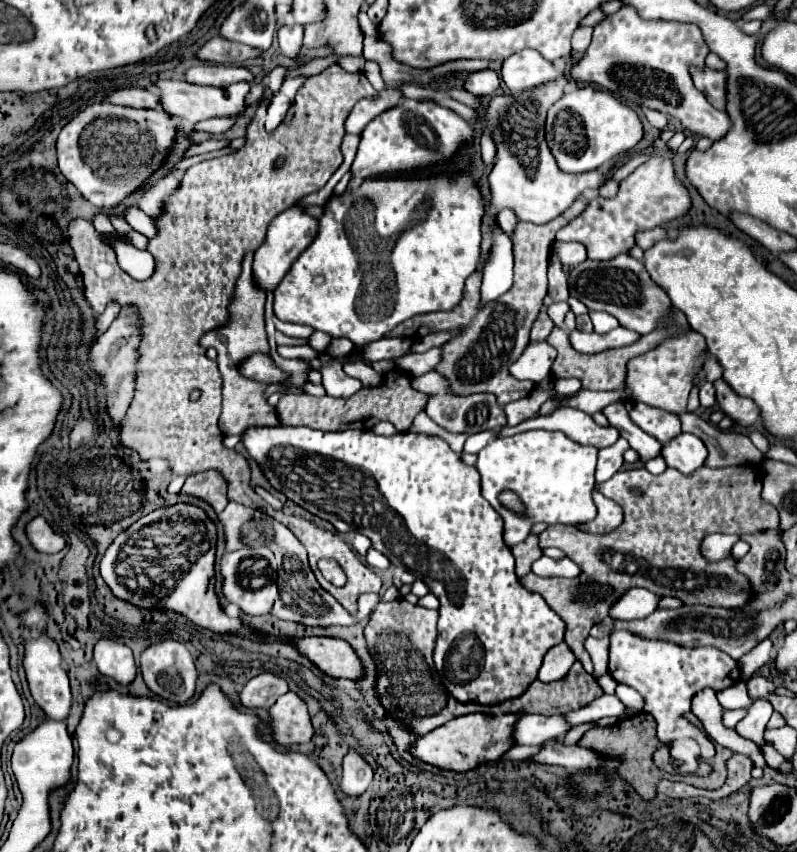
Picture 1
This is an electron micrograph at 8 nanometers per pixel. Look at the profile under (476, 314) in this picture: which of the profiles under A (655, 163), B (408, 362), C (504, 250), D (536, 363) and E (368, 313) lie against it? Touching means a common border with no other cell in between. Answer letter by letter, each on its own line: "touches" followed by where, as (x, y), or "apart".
A: touches (571, 221)
B: touches (441, 359)
C: touches (512, 278)
D: touches (514, 362)
E: touches (437, 311)

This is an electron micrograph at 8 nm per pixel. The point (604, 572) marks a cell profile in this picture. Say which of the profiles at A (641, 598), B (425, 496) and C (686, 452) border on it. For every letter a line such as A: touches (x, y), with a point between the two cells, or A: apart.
A: touches (633, 587)
B: touches (547, 604)
C: touches (685, 473)

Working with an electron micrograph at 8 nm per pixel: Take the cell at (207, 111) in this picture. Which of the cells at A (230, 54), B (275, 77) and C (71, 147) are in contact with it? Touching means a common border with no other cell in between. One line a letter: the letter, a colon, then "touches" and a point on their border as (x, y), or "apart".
A: apart
B: apart
C: touches (166, 111)

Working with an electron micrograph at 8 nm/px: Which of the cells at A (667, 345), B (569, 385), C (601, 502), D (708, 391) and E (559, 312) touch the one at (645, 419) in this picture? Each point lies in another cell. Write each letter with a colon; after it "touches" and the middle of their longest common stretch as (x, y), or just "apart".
A: touches (652, 406)
B: apart
C: apart
D: apart
E: apart

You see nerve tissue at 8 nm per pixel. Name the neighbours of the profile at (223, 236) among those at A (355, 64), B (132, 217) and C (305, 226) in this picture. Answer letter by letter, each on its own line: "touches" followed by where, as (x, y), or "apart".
A: touches (347, 70)
B: touches (157, 230)
C: touches (270, 222)

